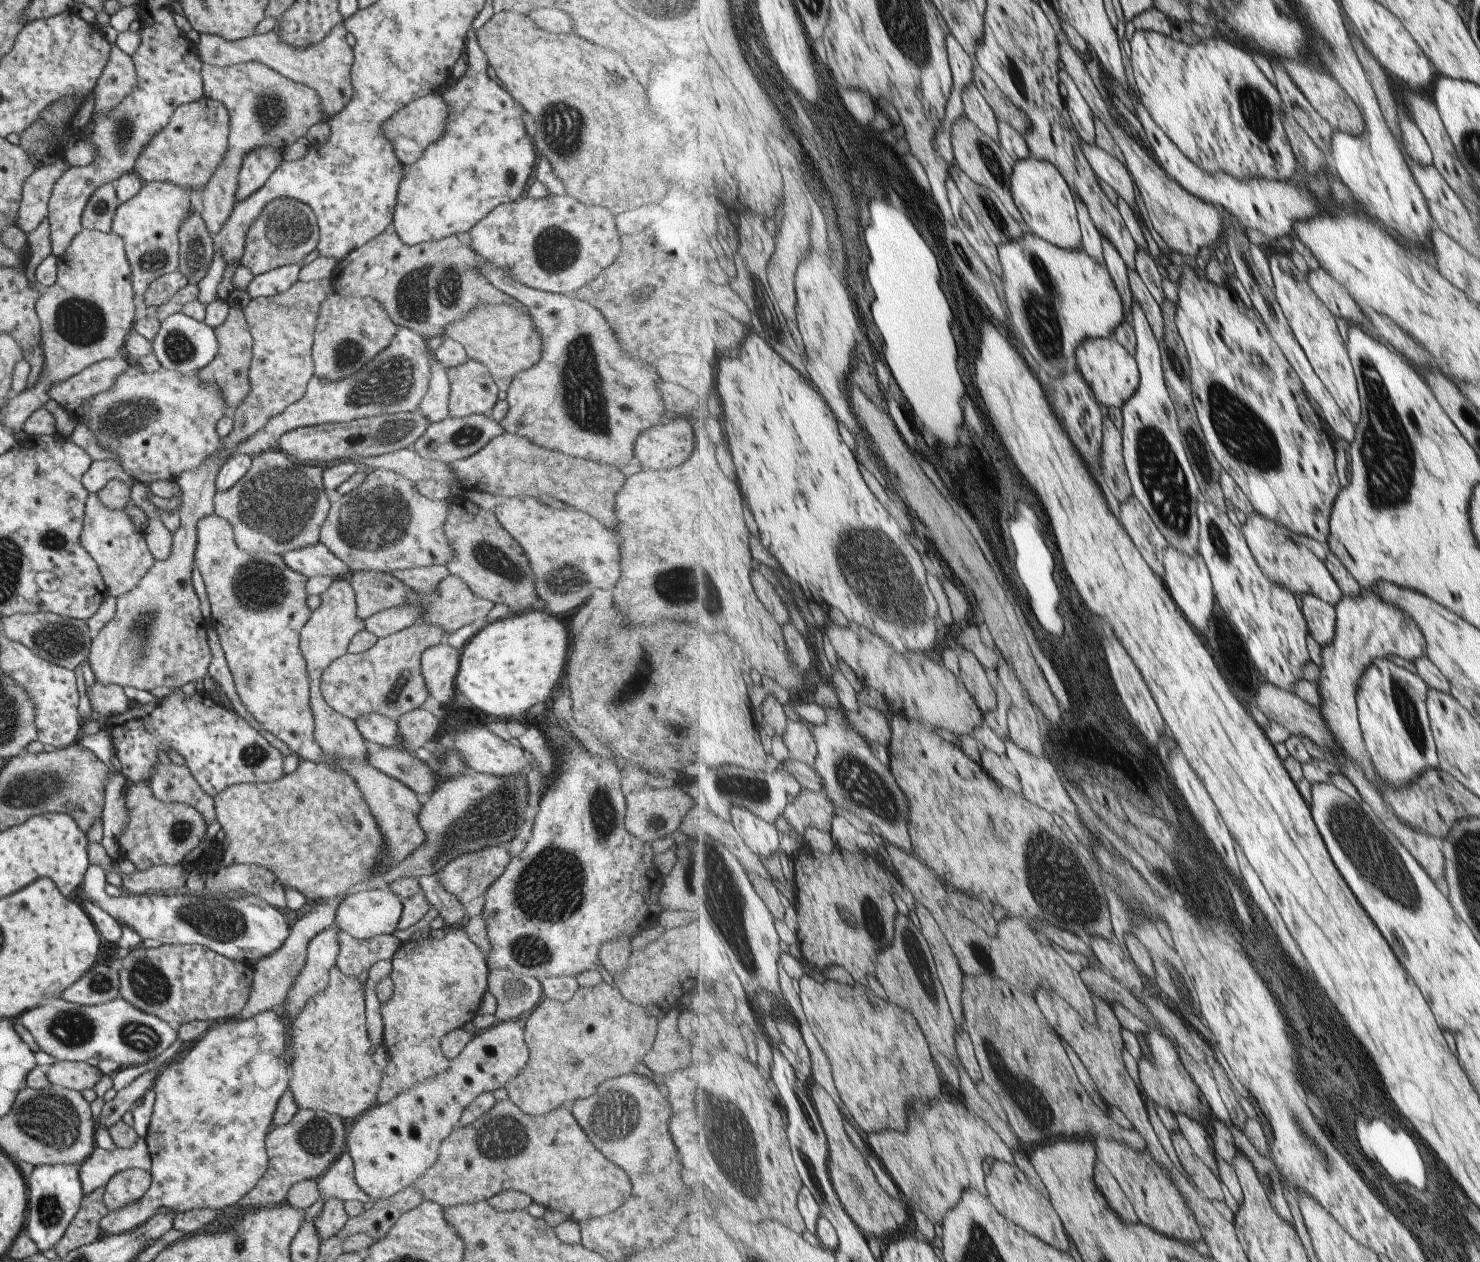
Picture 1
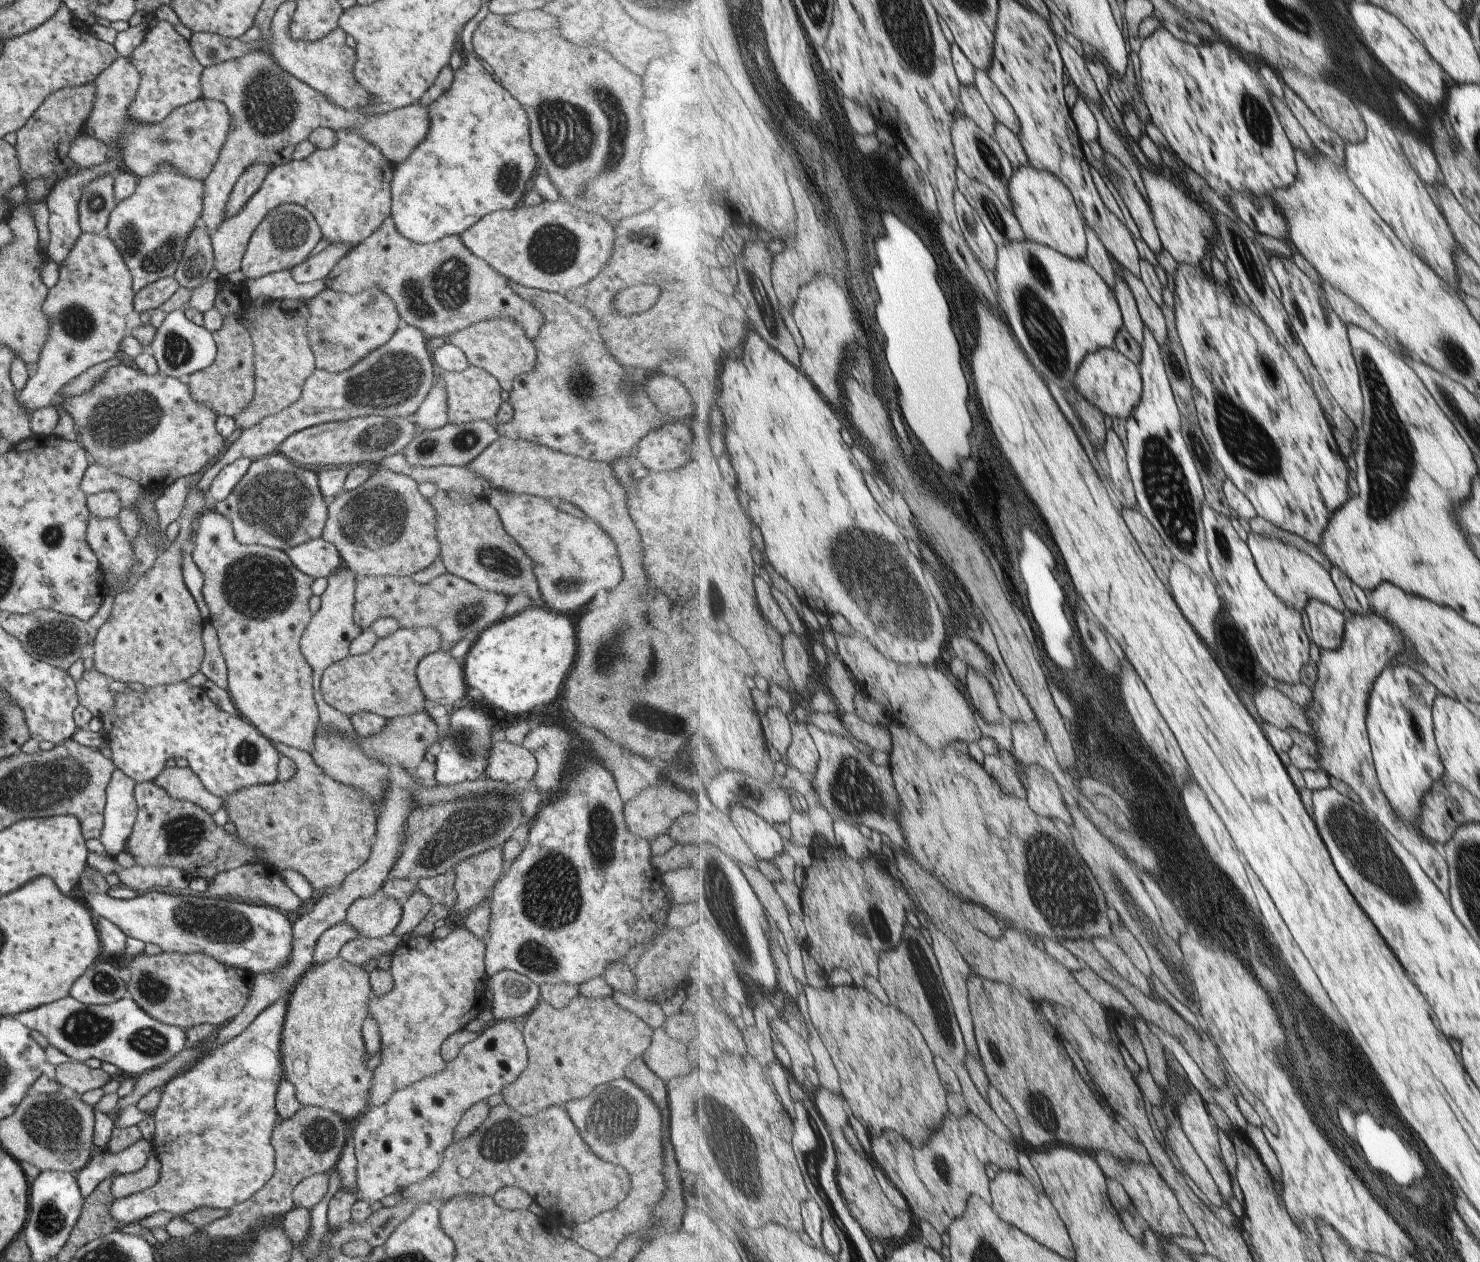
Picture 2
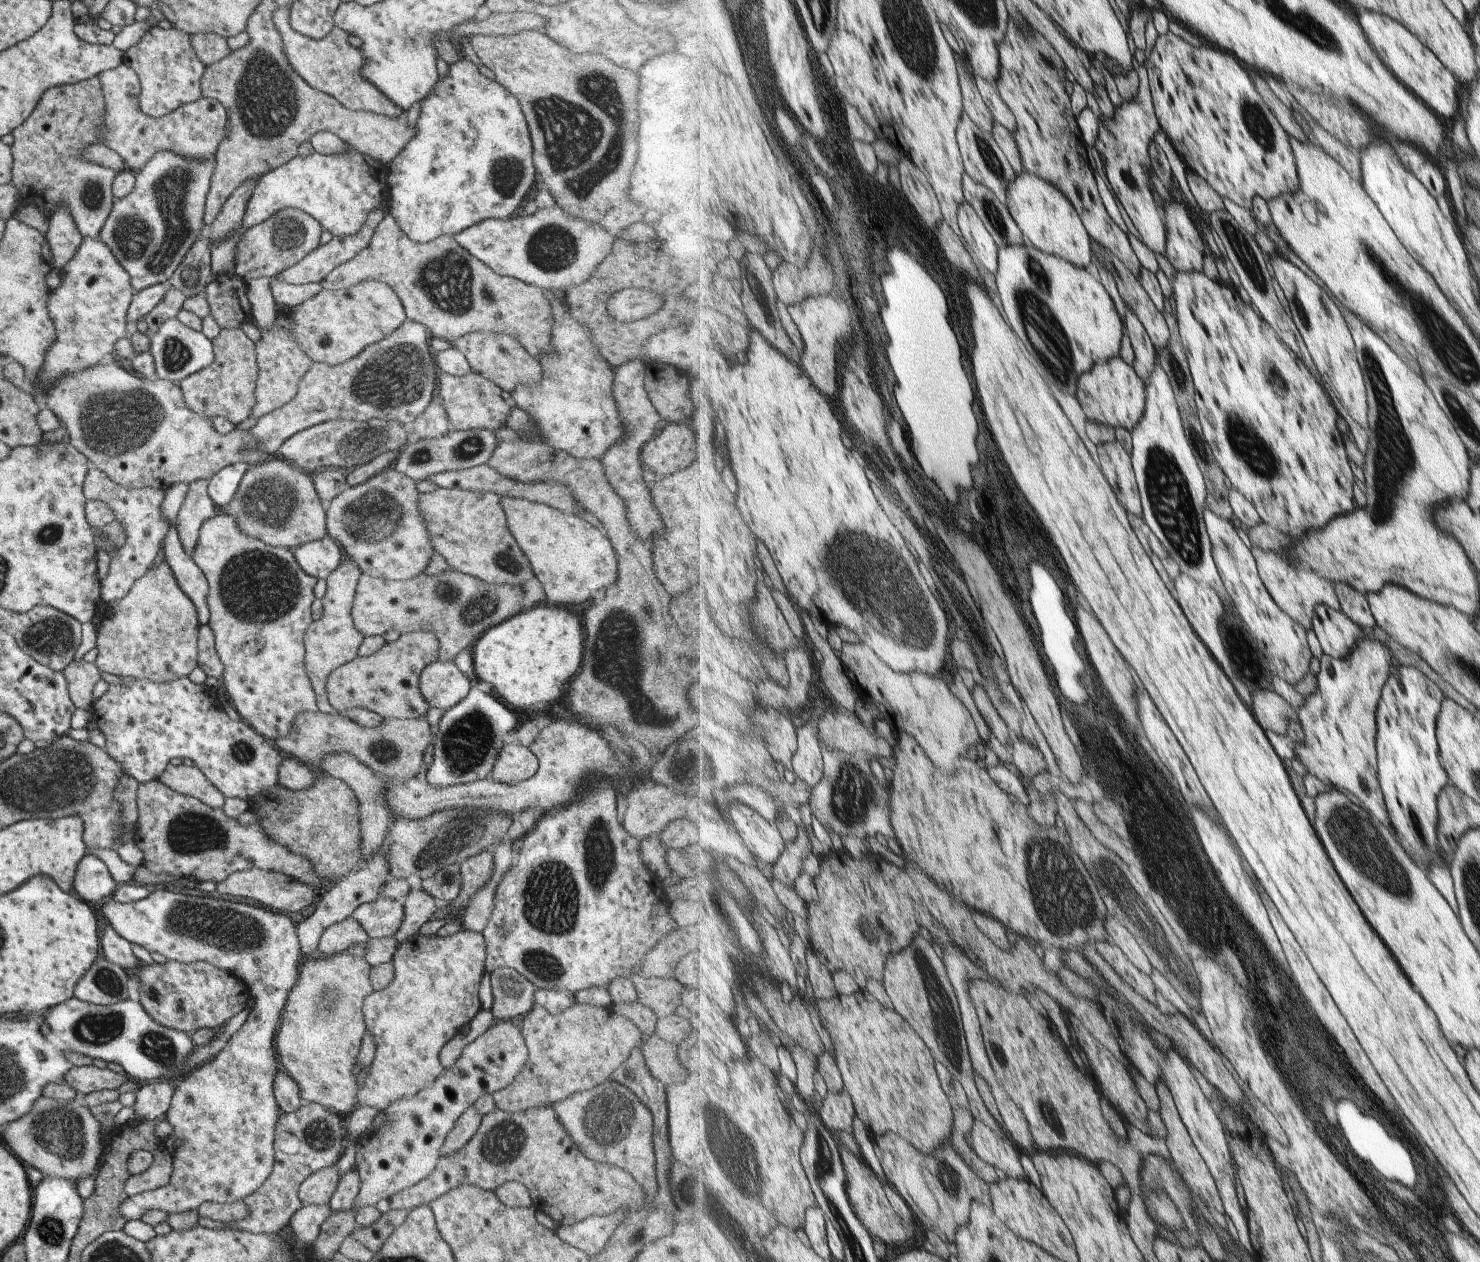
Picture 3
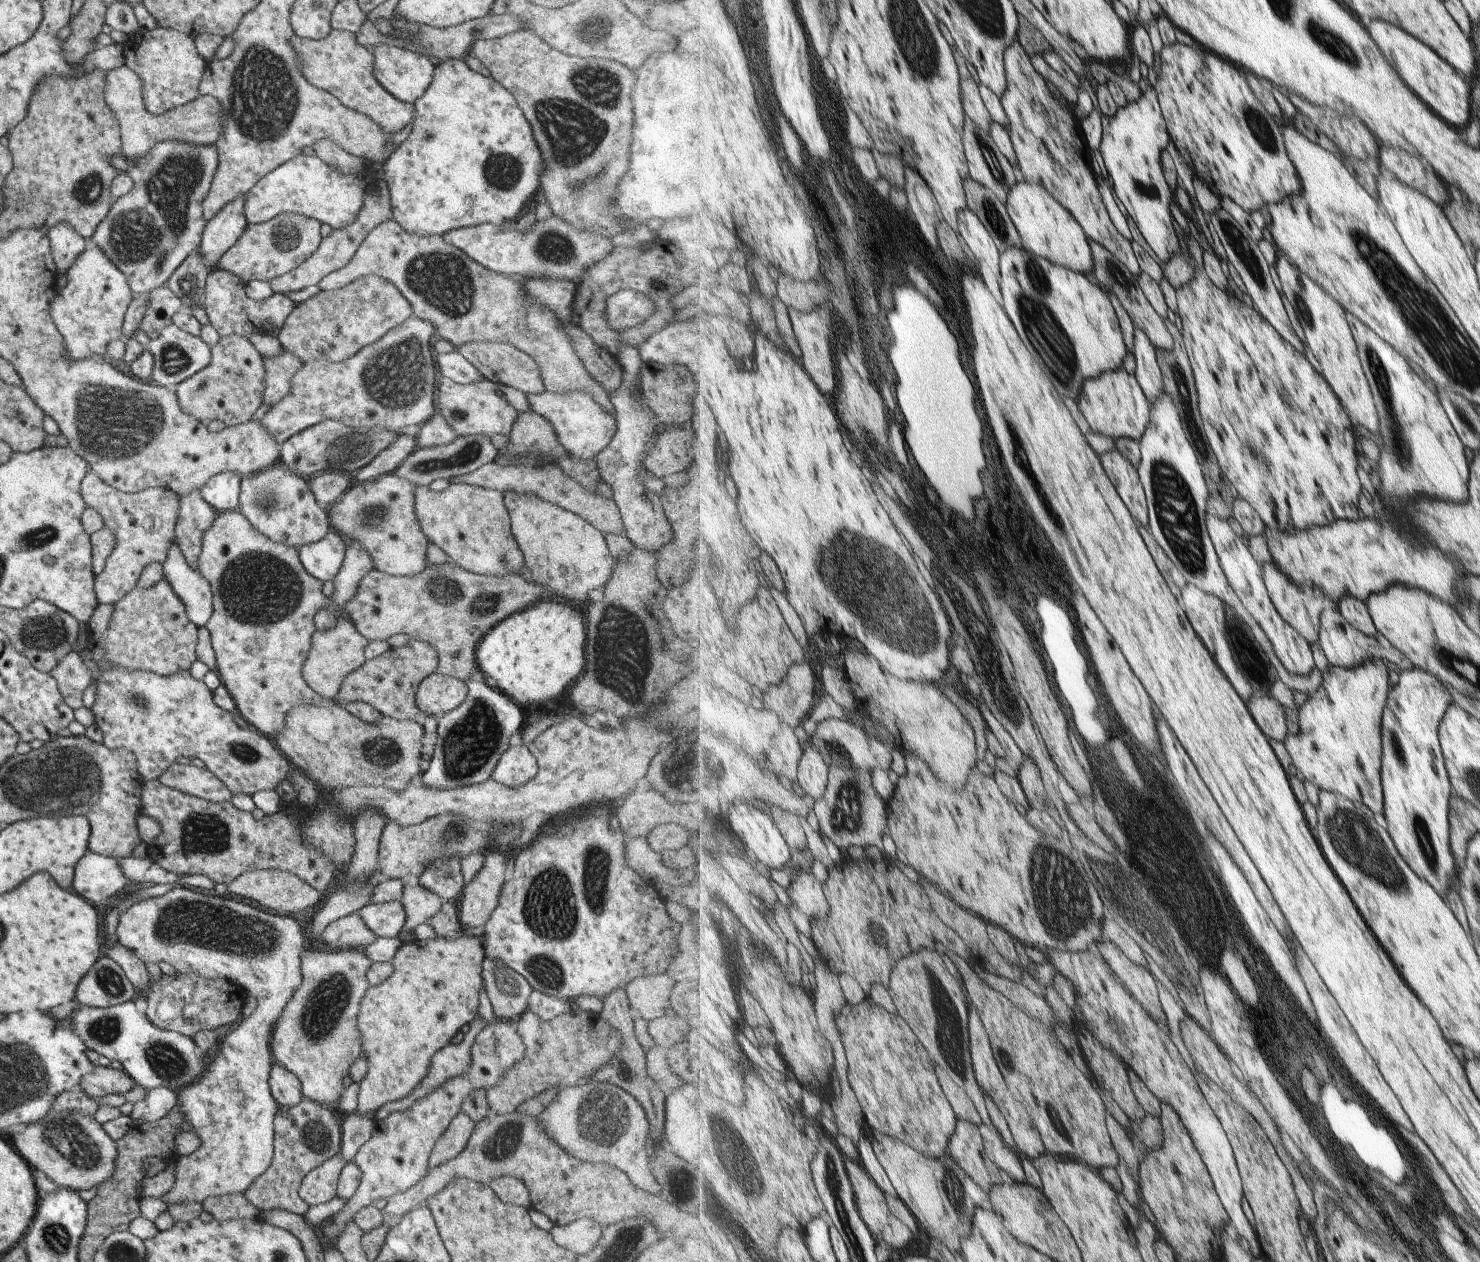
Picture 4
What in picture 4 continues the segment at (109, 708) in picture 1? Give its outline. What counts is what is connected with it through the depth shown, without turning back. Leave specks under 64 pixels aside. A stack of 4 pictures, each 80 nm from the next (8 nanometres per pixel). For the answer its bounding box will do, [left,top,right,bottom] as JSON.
[49,651,92,711]

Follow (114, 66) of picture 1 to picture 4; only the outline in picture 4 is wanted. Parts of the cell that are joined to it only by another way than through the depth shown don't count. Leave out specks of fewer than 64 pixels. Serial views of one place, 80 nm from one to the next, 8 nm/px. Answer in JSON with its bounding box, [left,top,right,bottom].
[104,64,222,162]

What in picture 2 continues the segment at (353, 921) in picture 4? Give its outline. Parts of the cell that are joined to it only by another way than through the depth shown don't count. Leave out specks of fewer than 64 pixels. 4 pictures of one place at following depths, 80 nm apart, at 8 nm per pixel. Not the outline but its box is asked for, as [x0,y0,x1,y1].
[311,921,358,967]

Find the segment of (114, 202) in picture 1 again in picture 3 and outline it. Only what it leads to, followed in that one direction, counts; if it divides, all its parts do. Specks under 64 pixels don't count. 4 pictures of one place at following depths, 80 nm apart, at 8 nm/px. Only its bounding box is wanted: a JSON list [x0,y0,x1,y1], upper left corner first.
[8,75,115,238]

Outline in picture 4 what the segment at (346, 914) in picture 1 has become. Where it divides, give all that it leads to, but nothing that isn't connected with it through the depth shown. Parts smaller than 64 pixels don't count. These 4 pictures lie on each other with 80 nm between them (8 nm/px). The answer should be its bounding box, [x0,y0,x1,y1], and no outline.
[357,901,405,937]

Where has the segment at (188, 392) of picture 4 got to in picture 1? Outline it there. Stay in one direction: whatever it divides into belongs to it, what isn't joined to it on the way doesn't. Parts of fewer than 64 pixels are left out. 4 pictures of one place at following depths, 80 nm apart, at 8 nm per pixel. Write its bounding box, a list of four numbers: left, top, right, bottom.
[196,306,252,408]

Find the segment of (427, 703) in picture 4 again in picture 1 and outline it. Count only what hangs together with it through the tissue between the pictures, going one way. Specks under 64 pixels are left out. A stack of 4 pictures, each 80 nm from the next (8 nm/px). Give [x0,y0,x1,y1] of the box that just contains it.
[420,641,460,705]

